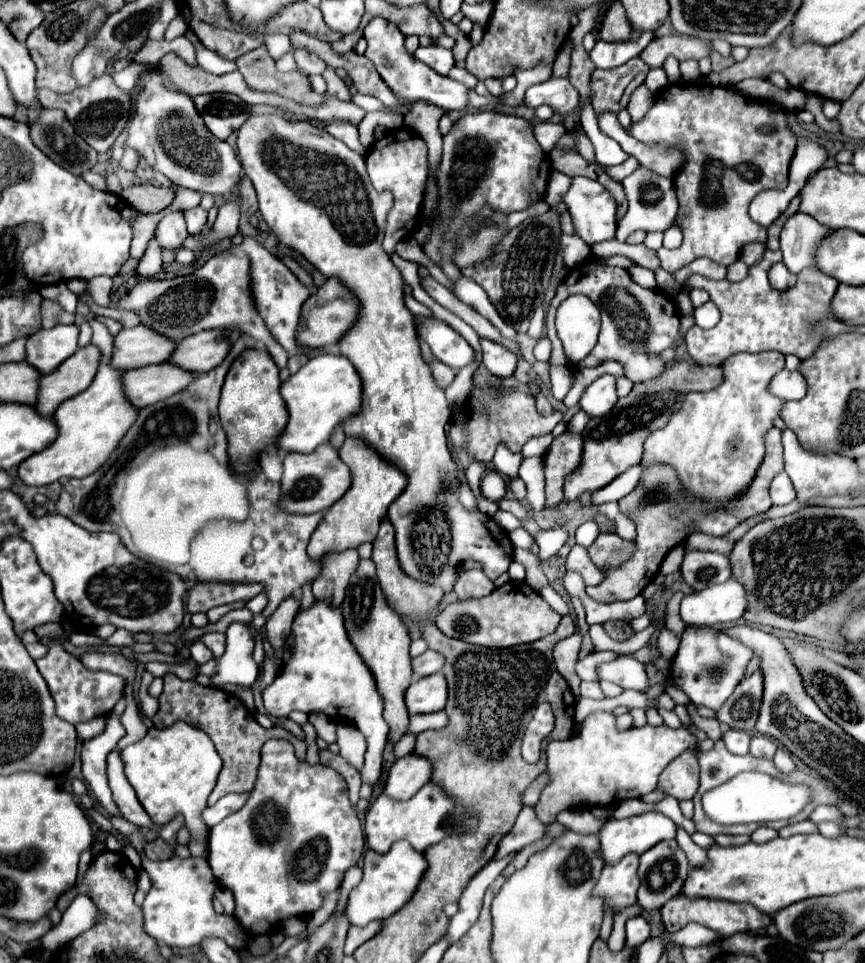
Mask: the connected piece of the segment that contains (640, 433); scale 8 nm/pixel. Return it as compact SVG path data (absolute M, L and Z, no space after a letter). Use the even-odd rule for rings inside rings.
M630 392L626 398L620 398L616 406L600 418L594 418L588 422L588 428L584 428L584 448L582 448L582 460L576 472L570 472L564 480L564 500L574 502L584 492L594 492L604 488L608 482L612 482L618 474L622 474L632 464L638 464L642 458L642 444L646 436L658 428L662 428L668 418L680 410L684 400L684 394L676 392L658 392L658 394L646 394L636 396Z

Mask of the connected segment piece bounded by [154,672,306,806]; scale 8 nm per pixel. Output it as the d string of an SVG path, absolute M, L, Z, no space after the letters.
M168 672L164 676L164 690L160 694L160 710L154 716L154 726L156 728L166 728L166 726L172 726L178 720L182 720L182 722L186 722L194 728L204 730L210 736L210 740L214 742L214 746L216 746L216 750L218 750L218 754L224 762L222 772L218 776L218 782L216 782L210 798L208 798L208 806L216 804L216 800L220 800L222 796L226 796L230 792L244 794L244 792L250 792L254 788L256 772L258 772L258 764L260 764L260 748L270 738L286 738L288 742L292 742L292 746L296 750L296 756L300 760L306 758L304 740L296 738L292 732L288 732L280 726L274 726L270 730L262 728L254 720L252 712L248 712L246 706L242 704L242 700L236 698L234 694L228 694L222 688L214 688L214 686L204 688L196 680L184 682L178 676Z

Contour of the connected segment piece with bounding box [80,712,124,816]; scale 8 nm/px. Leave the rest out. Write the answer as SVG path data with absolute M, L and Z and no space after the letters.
M112 713L107 720L104 732L82 742L82 774L86 784L90 786L96 800L114 816L120 816L118 808L114 808L112 792L106 780L106 756L114 750L116 742L124 736L124 727L120 721L120 714Z

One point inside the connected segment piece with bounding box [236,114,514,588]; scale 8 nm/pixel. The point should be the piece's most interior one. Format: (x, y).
(314, 193)

